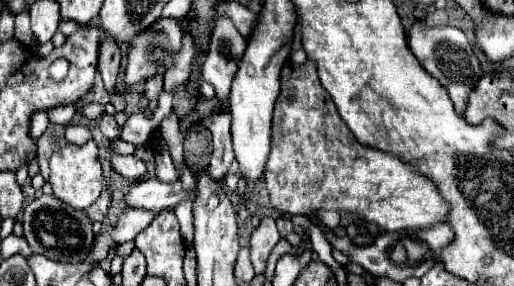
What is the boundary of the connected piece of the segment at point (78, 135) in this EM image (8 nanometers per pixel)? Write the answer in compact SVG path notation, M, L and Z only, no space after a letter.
M66 126L66 139L69 143L82 145L91 138L91 132L85 126Z

